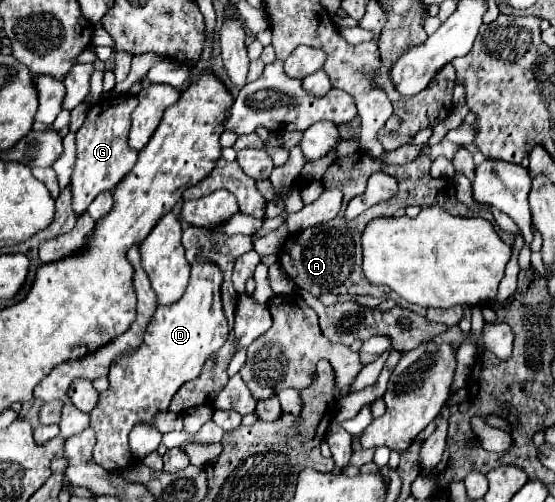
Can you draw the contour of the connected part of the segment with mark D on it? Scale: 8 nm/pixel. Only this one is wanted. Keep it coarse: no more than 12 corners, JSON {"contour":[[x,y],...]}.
{"contour":[[195,259],[143,347],[111,365],[89,413],[95,463],[133,463],[153,423],[229,333],[223,271]]}

